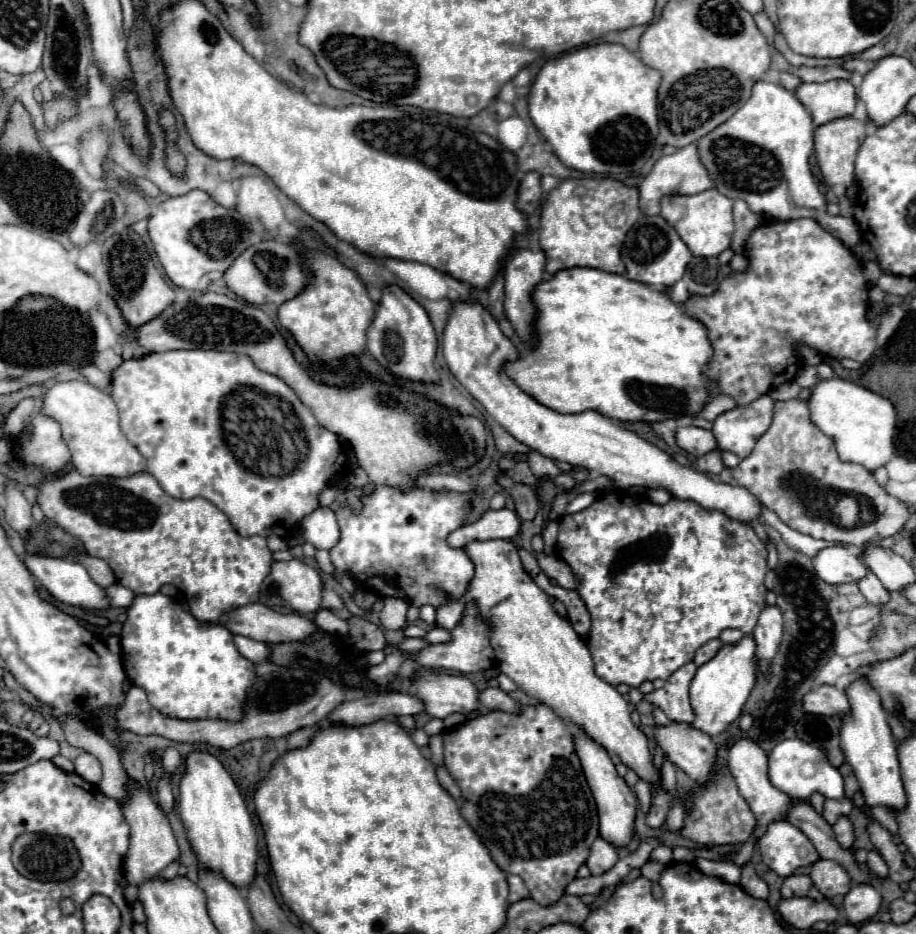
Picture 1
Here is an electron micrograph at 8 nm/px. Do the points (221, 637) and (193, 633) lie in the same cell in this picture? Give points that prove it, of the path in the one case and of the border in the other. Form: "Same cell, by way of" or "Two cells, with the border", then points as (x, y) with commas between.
Same cell, by way of (209, 647)

